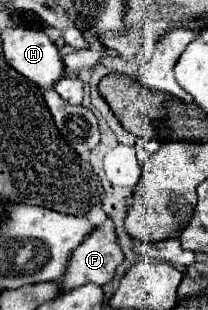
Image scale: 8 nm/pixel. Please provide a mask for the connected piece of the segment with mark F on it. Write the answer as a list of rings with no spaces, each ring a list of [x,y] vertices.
[[[108,217],[106,223],[98,225],[70,255],[68,263],[66,263],[66,273],[60,279],[60,291],[70,291],[76,289],[80,285],[86,283],[94,283],[94,285],[104,285],[114,277],[116,267],[124,261],[124,253],[120,251],[120,245],[114,243],[114,225],[112,219]]]

